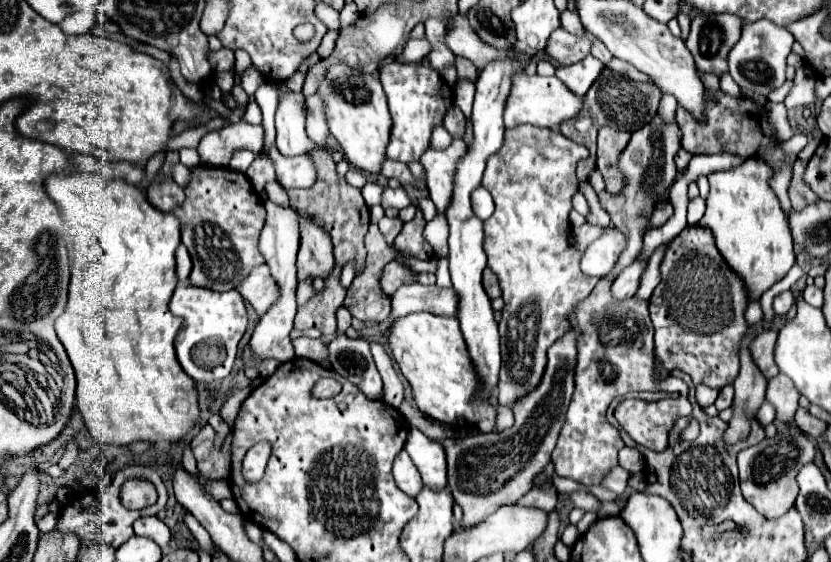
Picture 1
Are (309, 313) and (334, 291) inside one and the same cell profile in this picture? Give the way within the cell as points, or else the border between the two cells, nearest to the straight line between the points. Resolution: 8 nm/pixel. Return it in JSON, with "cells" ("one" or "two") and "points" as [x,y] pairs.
{"cells":"one","points":[[322,305]]}

